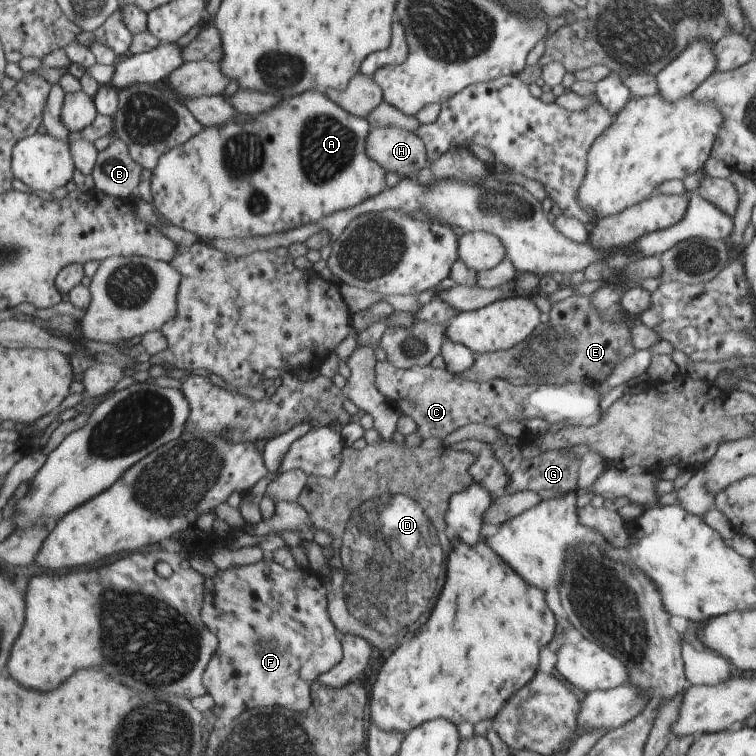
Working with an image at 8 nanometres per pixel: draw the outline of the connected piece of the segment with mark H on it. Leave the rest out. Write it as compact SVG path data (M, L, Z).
M398 127L372 128L367 139L367 155L390 172L413 178L429 163L422 138Z

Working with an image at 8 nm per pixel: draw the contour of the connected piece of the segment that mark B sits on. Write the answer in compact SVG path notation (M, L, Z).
M117 137L100 153L93 172L95 189L113 197L131 200L137 195L145 169L145 166L133 157L130 145Z

